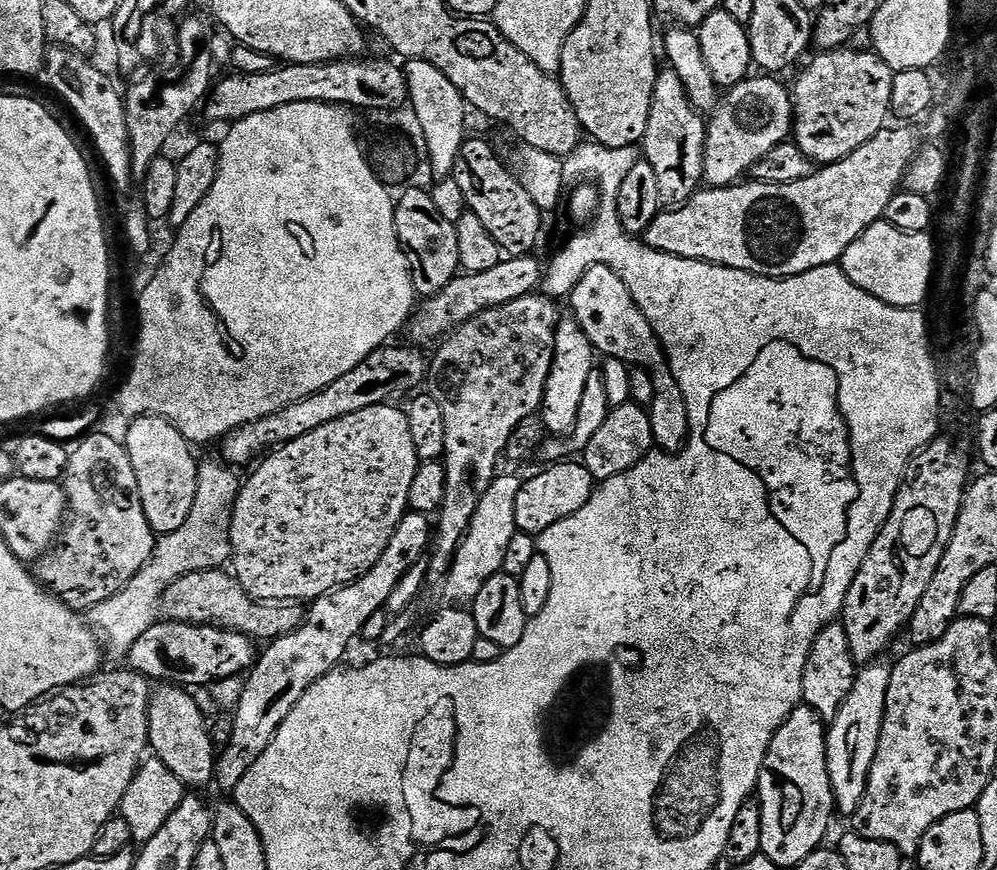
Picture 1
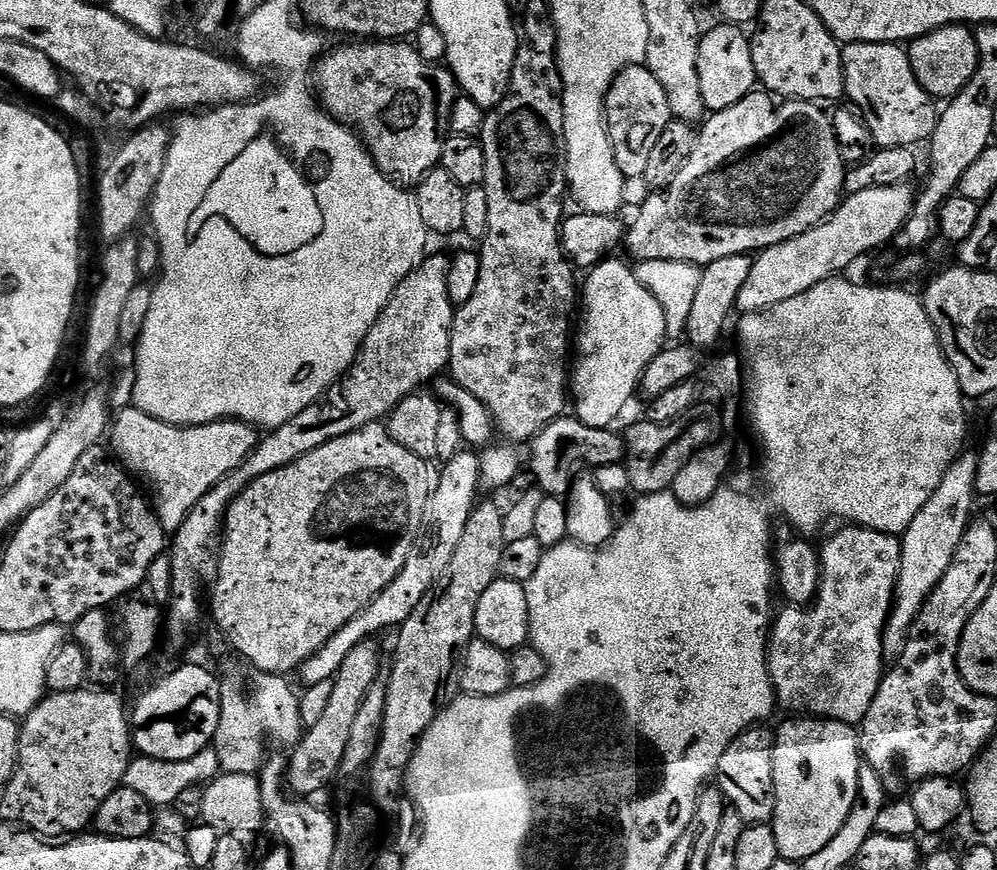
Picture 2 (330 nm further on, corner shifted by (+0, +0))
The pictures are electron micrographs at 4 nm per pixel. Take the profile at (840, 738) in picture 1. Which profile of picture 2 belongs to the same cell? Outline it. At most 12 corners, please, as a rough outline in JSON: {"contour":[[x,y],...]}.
{"contour":[[961,455],[900,540],[884,654],[895,662],[950,570],[977,499]]}

